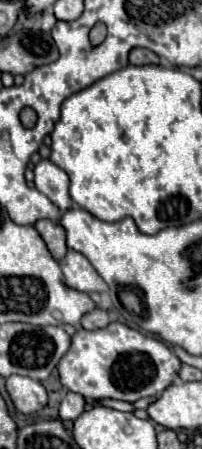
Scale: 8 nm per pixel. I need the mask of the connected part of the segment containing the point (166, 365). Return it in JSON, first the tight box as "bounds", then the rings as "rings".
{"bounds":[58,322,182,402],"rings":[[[110,322],[108,328],[84,330],[80,328],[72,336],[72,346],[58,364],[60,382],[82,394],[88,400],[94,398],[114,398],[136,402],[140,398],[158,396],[164,392],[180,372],[182,362],[162,340],[128,328],[122,322]]]}

